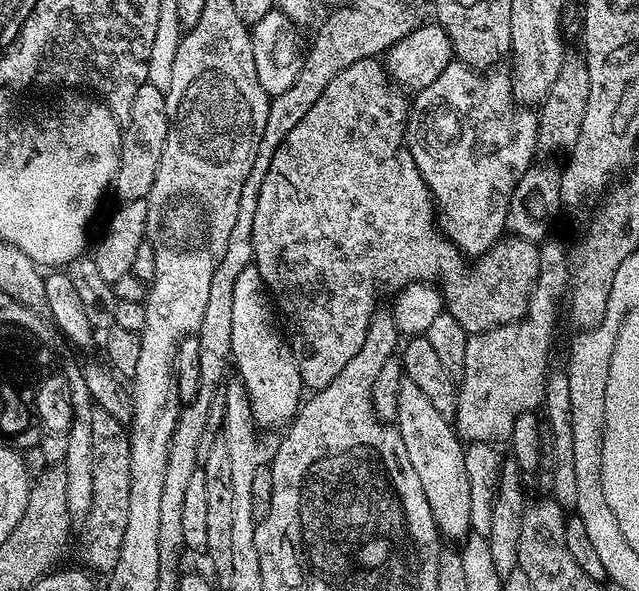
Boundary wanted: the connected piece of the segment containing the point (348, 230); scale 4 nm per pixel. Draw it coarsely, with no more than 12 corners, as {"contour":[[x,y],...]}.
{"contour":[[380,59],[344,68],[271,158],[253,263],[302,385],[363,346],[357,304],[439,285],[516,324],[538,245],[462,253]]}

